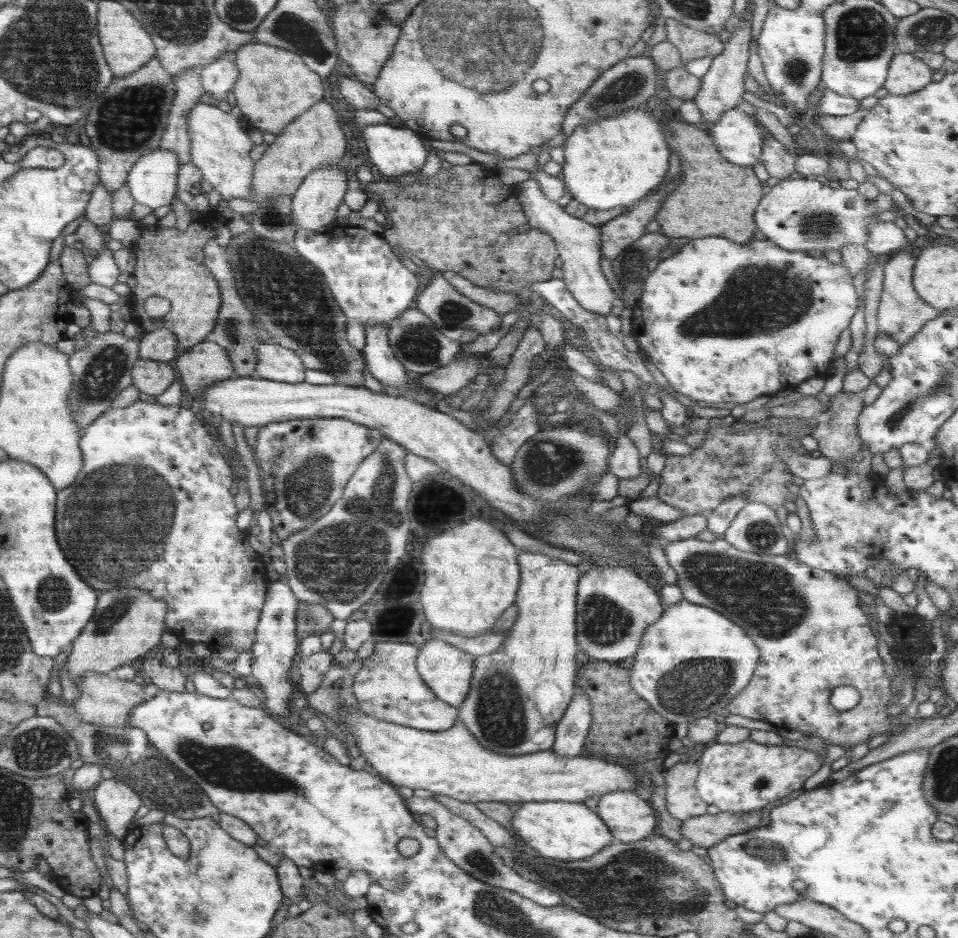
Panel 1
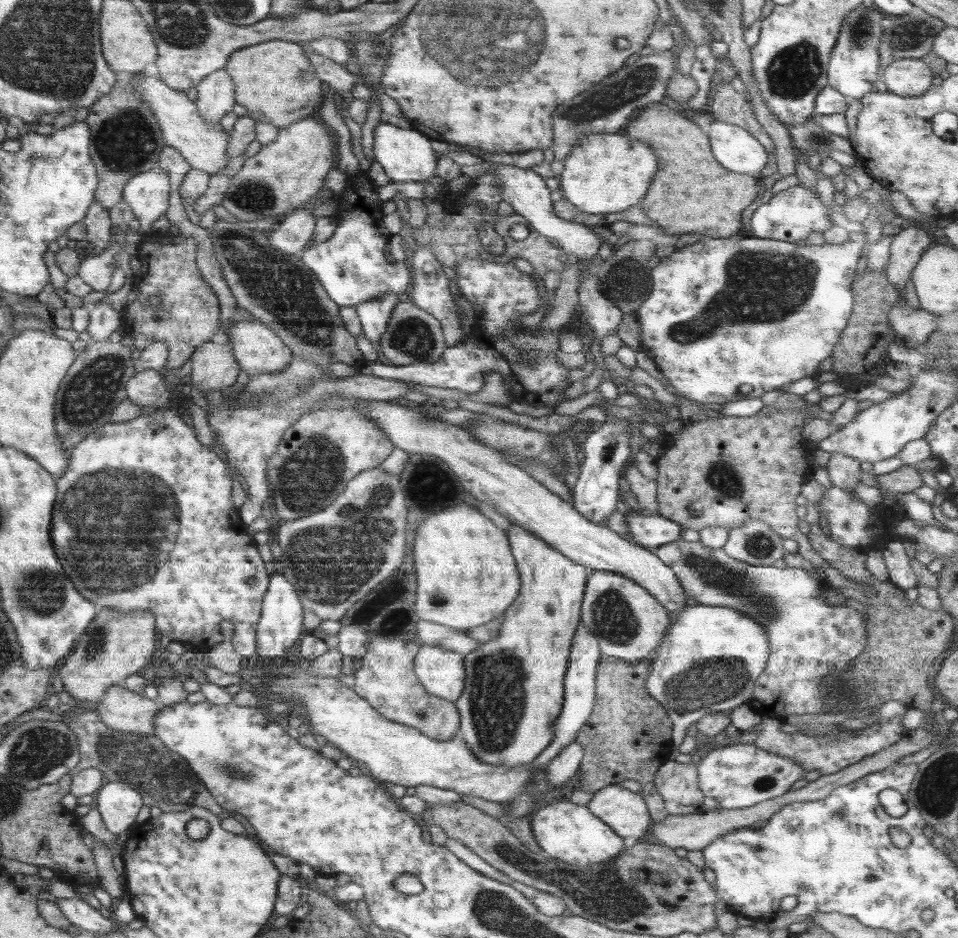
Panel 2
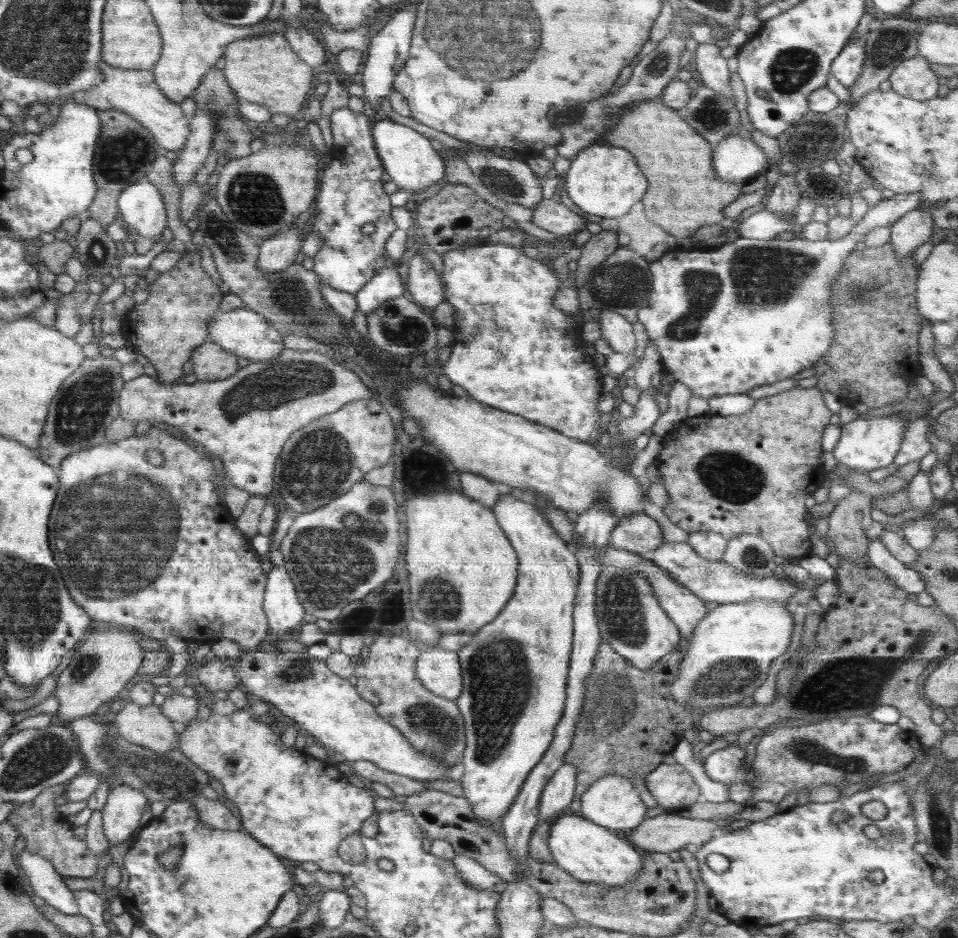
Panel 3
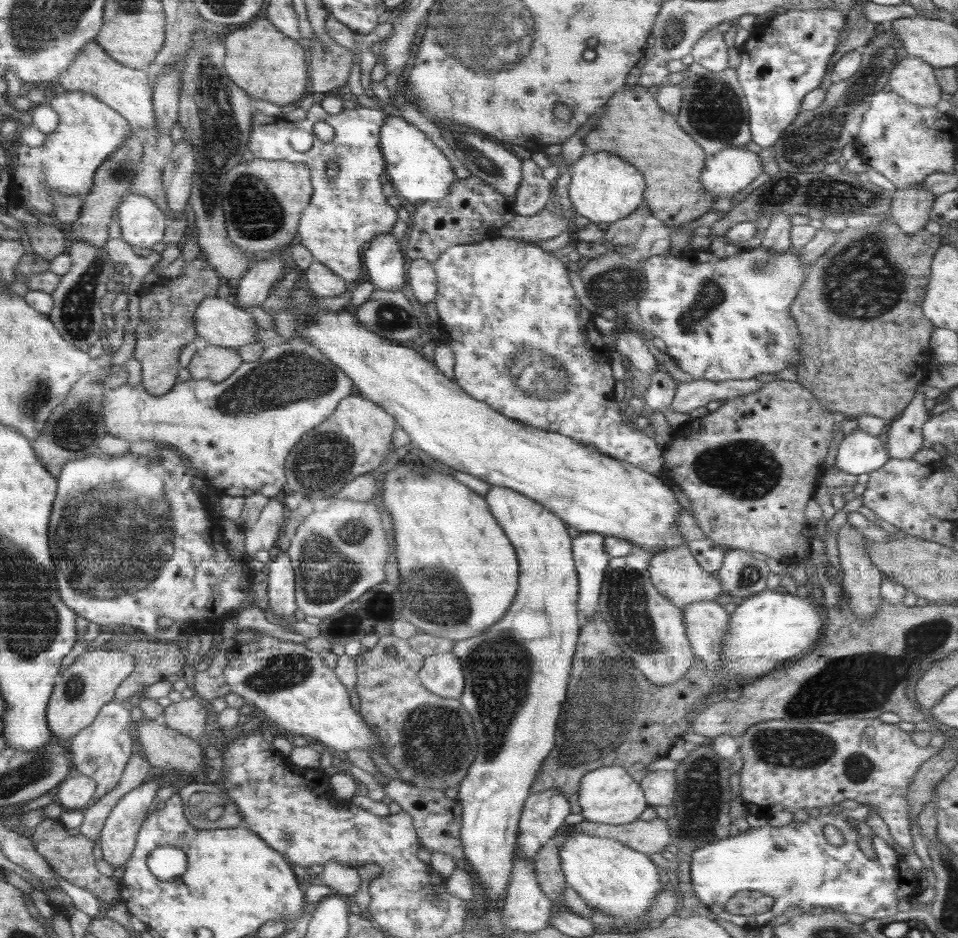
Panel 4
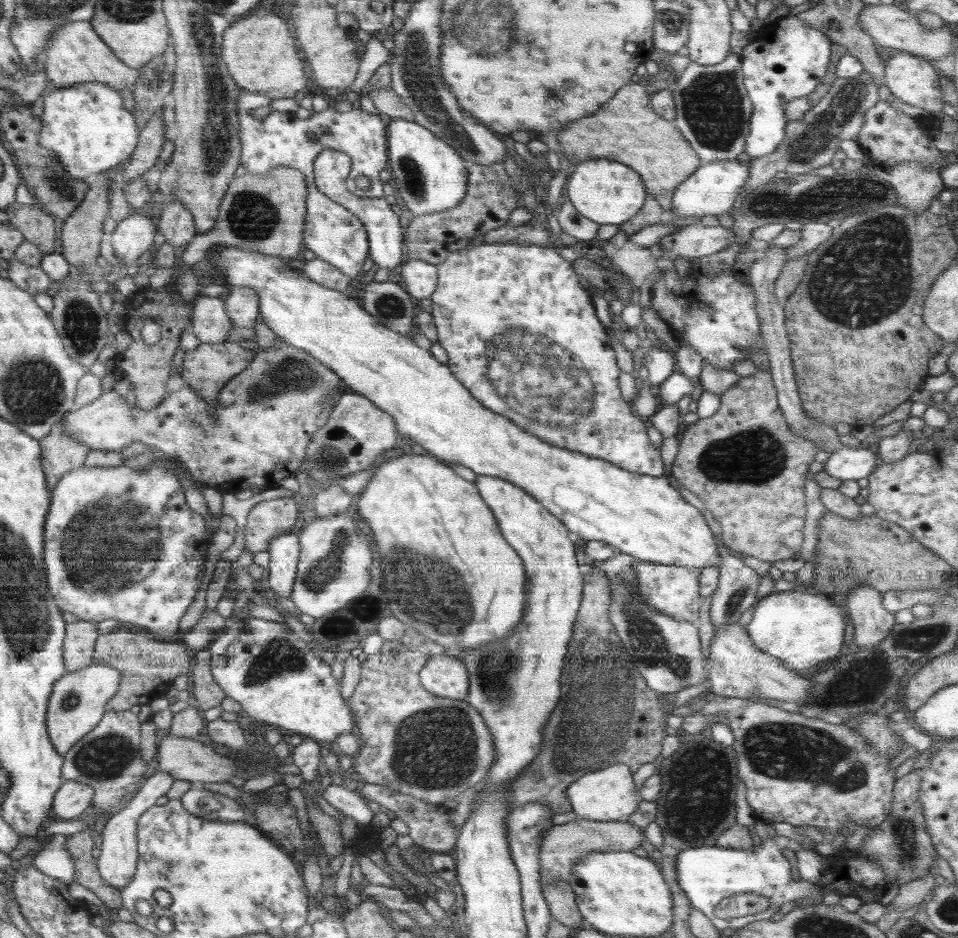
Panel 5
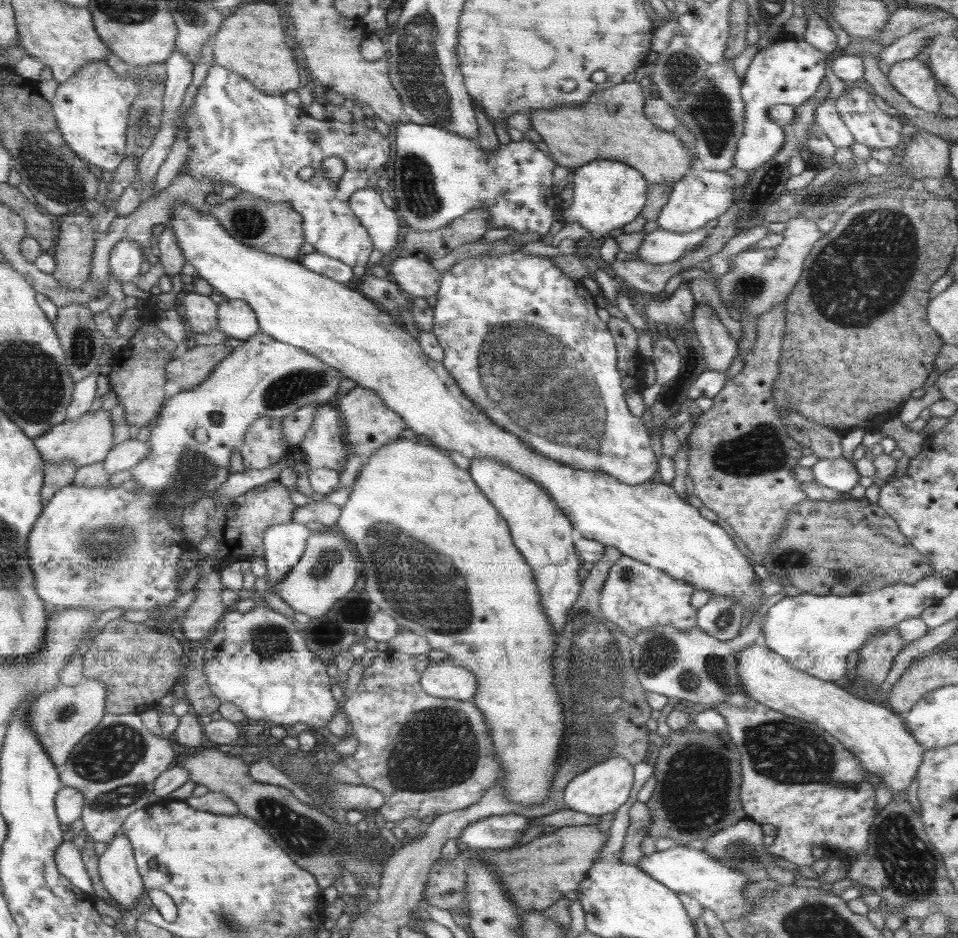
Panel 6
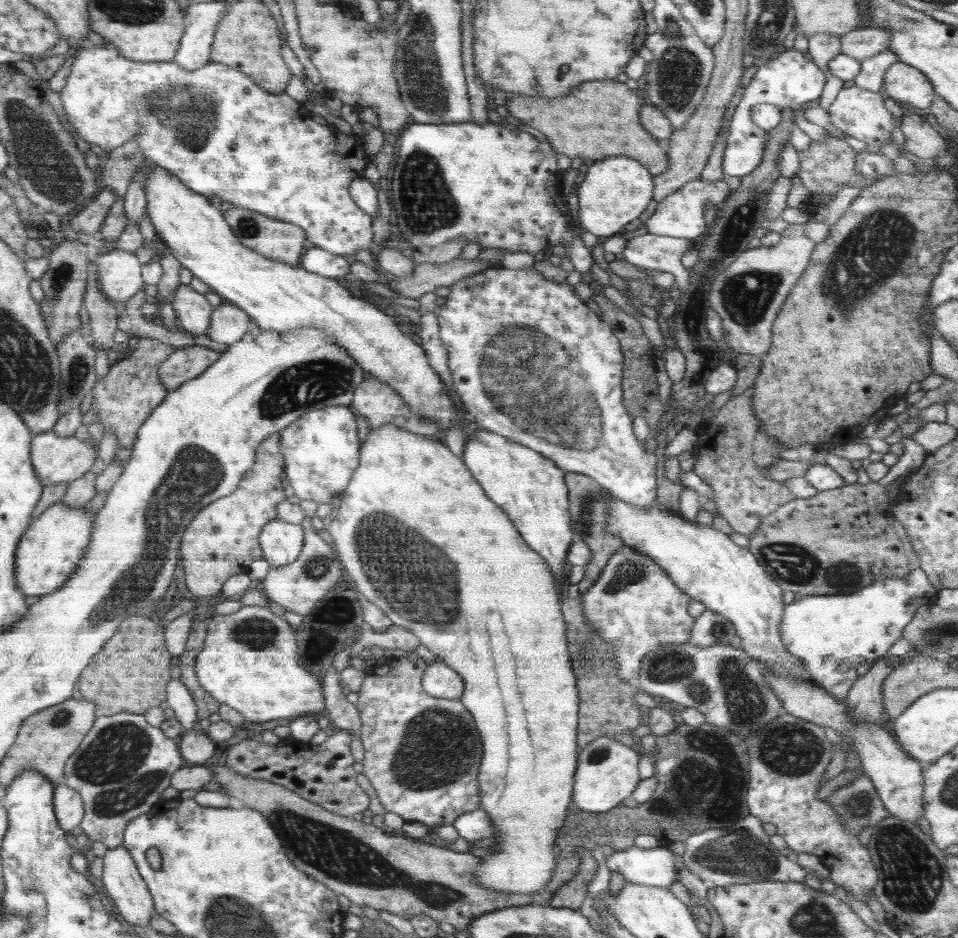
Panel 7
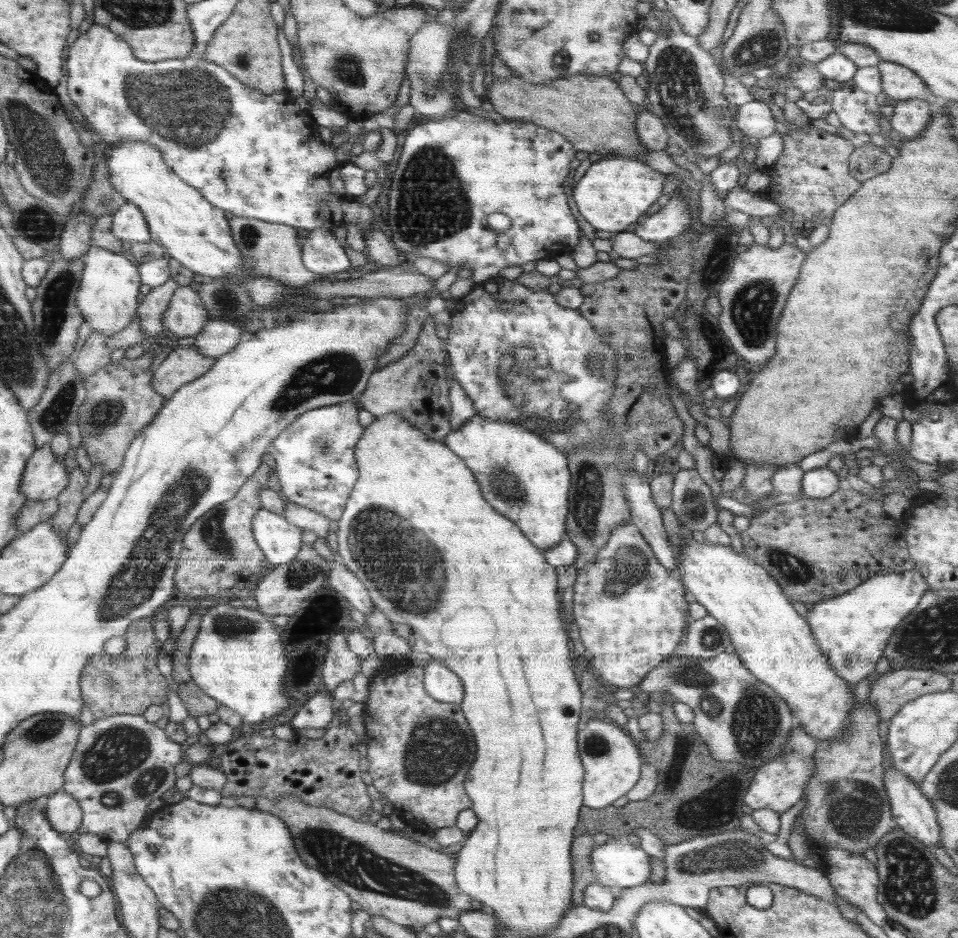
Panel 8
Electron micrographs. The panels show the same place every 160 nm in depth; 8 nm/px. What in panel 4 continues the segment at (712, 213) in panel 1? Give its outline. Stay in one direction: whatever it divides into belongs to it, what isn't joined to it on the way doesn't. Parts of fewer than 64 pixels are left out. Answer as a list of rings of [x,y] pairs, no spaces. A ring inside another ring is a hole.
[[[627,86],[626,90],[616,92],[610,102],[606,104],[604,114],[600,116],[598,124],[584,136],[586,153],[608,152],[620,157],[632,164],[642,172],[645,180],[645,191],[643,203],[651,210],[651,214],[660,219],[664,224],[666,235],[671,240],[671,247],[668,252],[671,256],[680,256],[684,252],[692,250],[690,241],[692,230],[687,230],[686,223],[691,223],[700,218],[706,212],[710,212],[712,204],[718,200],[713,194],[706,192],[699,181],[699,176],[704,171],[708,156],[704,150],[688,136],[682,127],[677,123],[675,115],[664,112],[656,103],[646,88]]]

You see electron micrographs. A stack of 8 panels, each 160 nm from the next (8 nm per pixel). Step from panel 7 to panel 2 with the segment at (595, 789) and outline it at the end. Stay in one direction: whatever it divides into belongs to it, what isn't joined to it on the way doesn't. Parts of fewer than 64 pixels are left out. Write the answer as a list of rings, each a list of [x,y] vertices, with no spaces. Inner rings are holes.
[[[620,786],[603,787],[586,808],[628,842],[637,841],[653,822],[642,795]]]

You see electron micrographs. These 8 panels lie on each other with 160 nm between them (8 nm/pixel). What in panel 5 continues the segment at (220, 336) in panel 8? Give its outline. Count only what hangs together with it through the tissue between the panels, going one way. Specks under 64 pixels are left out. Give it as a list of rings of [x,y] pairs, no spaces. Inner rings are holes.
[[[234,287],[225,301],[225,311],[231,323],[240,328],[252,328],[259,314],[259,300],[253,288]]]

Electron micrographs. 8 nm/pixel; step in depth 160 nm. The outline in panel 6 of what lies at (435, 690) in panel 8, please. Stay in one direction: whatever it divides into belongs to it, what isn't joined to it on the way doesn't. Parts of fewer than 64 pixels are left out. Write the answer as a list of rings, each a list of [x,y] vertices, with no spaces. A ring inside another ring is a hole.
[[[450,659],[433,661],[423,675],[424,692],[432,692],[432,696],[447,700],[472,699],[478,688],[475,673]]]

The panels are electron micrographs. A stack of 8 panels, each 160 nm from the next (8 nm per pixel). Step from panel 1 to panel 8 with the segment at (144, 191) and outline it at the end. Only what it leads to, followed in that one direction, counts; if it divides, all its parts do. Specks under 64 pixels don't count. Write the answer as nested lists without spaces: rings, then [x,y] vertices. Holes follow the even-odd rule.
[[[91,246],[82,256],[84,261],[82,282],[76,291],[76,305],[80,314],[91,326],[109,338],[116,332],[122,332],[134,320],[138,310],[138,294],[140,294],[140,276],[132,262],[124,255]]]

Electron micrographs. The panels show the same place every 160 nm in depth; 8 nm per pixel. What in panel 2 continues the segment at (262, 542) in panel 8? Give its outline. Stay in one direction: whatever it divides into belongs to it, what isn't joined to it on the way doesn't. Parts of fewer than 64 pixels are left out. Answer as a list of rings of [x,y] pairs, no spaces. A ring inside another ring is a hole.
[[[272,574],[271,586],[268,587],[268,592],[263,598],[262,615],[256,632],[256,651],[261,658],[260,665],[266,664],[271,658],[286,654],[294,646],[294,642],[302,632],[302,612],[306,610],[292,584],[283,574]]]

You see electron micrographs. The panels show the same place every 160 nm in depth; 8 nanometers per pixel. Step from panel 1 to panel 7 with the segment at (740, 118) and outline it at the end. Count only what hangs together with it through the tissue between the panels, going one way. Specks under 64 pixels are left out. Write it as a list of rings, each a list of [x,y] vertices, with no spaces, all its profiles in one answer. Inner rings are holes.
[[[701,177],[692,180],[676,192],[665,196],[658,203],[653,215],[645,221],[647,232],[656,236],[690,239],[696,242],[708,230],[708,224],[704,221],[704,208],[712,206],[715,210],[718,210],[718,207],[728,198],[731,192],[730,186],[722,179],[716,182],[704,182]]]

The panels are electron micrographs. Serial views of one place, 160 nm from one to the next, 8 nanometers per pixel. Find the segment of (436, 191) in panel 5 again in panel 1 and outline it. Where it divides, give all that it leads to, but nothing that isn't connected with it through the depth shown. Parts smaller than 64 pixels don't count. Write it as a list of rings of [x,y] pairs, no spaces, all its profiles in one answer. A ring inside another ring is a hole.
[[[388,122],[371,124],[362,129],[361,135],[367,144],[370,161],[386,179],[396,180],[400,175],[416,173],[418,169],[422,169],[422,164],[427,162],[426,148],[424,148],[422,140],[418,138],[418,134],[414,134],[414,131],[408,127],[394,127]]]

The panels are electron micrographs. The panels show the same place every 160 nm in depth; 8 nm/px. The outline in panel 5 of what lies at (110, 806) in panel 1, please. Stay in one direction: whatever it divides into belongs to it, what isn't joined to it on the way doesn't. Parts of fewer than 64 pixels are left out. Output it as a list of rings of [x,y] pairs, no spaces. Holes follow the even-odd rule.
[[[167,772],[154,773],[144,782],[144,786],[132,797],[132,800],[118,812],[114,813],[107,821],[106,826],[101,832],[102,842],[100,844],[101,853],[97,858],[100,869],[100,876],[107,881],[107,884],[114,888],[122,889],[128,886],[133,879],[136,868],[136,822],[143,812],[150,810],[150,806],[156,804],[156,800],[160,796],[164,796],[170,786],[172,786],[174,778]]]

